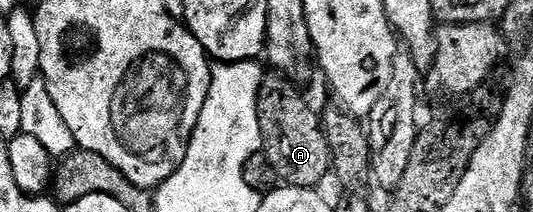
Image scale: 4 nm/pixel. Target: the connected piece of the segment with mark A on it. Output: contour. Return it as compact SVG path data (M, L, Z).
M272 73L260 87L260 128L264 130L263 150L285 184L316 189L334 167L334 154L321 116L300 96L293 80Z

